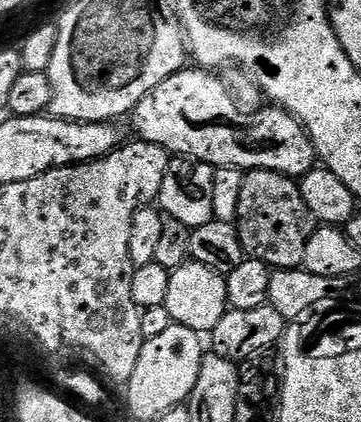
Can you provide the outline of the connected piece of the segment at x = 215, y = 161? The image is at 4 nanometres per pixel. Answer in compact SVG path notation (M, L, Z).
M188 66L170 78L166 78L166 82L162 82L150 95L142 98L131 113L130 121L132 120L133 126L136 127L135 135L146 142L162 146L169 154L189 160L200 160L215 169L261 168L267 172L280 172L284 176L299 178L307 174L310 169L317 167L318 157L312 139L299 120L293 118L285 108L275 106L267 106L268 108L262 109L261 112L243 112L232 101L227 86L218 77L212 75L216 74L199 66Z

